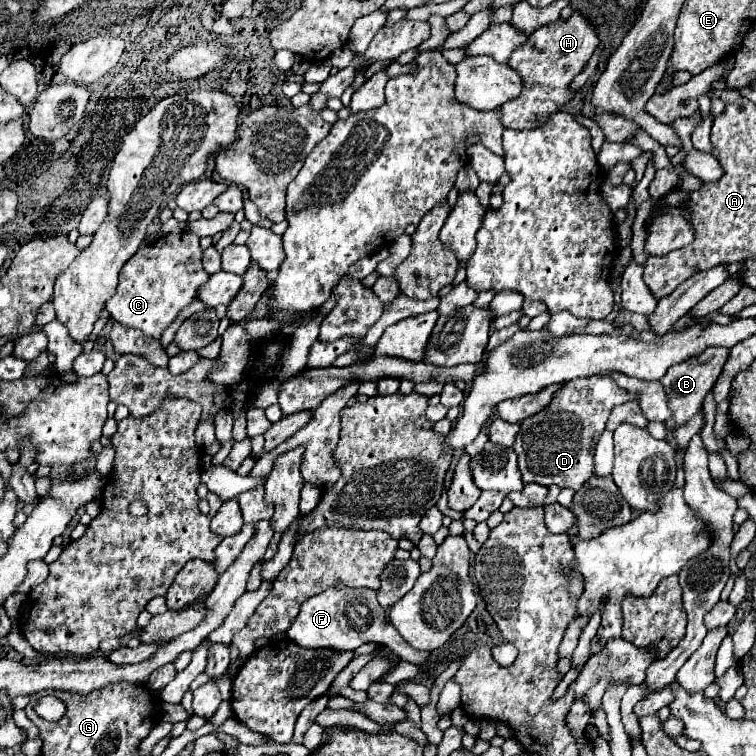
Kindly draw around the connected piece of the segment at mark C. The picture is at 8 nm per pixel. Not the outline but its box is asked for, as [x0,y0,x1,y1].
[105,232,209,340]

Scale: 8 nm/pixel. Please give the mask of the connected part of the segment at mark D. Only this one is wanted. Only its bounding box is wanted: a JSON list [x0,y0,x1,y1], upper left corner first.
[513,376,635,490]

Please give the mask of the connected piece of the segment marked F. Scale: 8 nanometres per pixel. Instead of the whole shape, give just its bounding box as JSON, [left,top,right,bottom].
[287,586,429,664]

